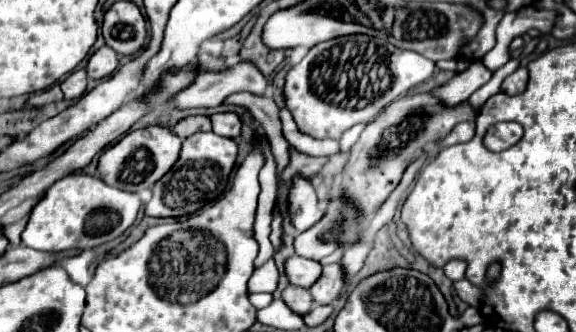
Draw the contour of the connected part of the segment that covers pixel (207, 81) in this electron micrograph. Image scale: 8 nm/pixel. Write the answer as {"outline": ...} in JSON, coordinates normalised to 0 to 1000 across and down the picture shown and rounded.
{"outline":[[[413,184],[382,214],[354,214],[337,250],[313,274],[302,292],[302,322],[330,328],[330,322],[378,322],[385,298],[403,280],[431,274],[441,286],[455,286],[462,274],[462,232],[441,190]]]}

